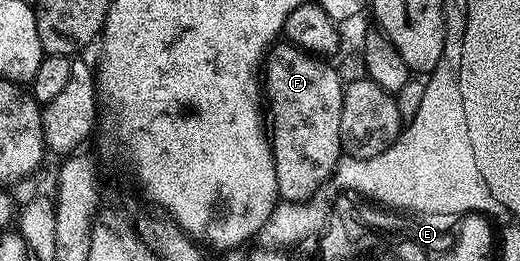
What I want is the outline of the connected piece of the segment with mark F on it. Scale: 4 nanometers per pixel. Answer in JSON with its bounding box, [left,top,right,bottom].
[263,41,344,202]

